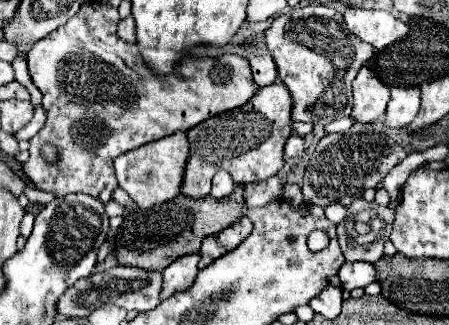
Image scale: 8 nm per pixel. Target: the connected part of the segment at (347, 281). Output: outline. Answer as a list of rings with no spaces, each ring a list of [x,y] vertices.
[[[345,262],[339,270],[339,278],[345,290],[365,288],[367,284],[377,280],[377,270],[371,262]]]

